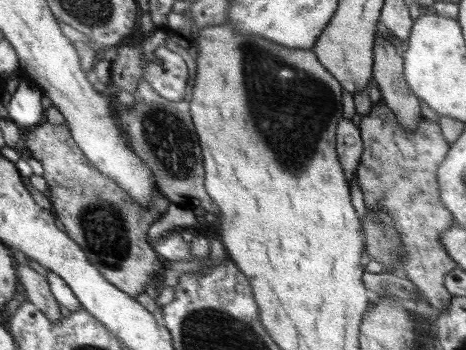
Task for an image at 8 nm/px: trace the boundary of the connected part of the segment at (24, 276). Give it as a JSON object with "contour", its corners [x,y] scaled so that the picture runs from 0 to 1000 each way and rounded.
{"contour":[[[41,754],[41,803],[49,811],[62,863],[116,920],[133,914],[127,866],[109,834],[103,803],[62,760]]]}

